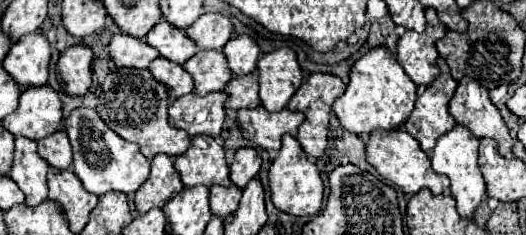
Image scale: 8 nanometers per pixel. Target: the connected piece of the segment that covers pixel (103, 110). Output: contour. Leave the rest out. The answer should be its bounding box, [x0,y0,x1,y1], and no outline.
[96,67,192,159]

